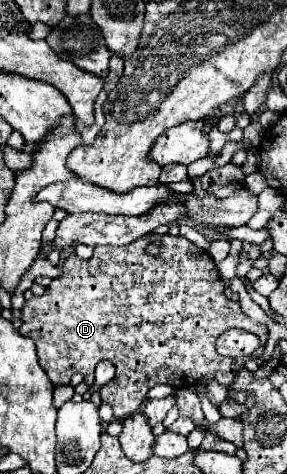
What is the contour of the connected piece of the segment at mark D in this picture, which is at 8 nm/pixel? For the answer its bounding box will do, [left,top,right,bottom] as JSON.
[20,233,268,421]

